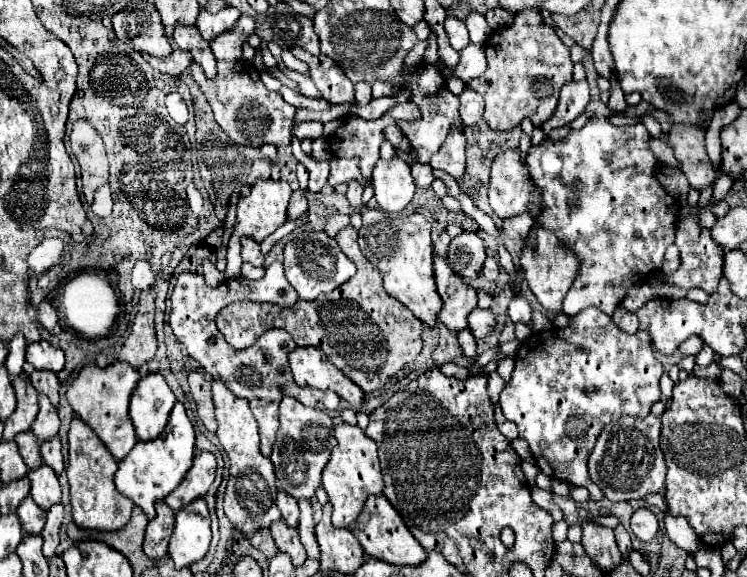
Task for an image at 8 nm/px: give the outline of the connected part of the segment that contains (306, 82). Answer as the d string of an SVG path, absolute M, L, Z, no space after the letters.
M285 67L285 75L301 85L301 93L303 93L305 97L321 97L321 93L317 91L317 87L313 85L313 81L311 81L309 77L305 77L305 75L297 73L297 71L291 71L291 69L287 69L287 67Z

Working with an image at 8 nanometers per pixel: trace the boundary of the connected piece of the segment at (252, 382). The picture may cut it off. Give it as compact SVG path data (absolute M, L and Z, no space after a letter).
M275 261L265 269L265 275L261 281L249 281L243 277L227 279L219 287L211 289L203 281L199 273L181 273L177 277L173 295L171 295L171 315L169 325L177 339L187 347L189 355L205 369L211 377L221 377L223 383L239 397L245 397L249 401L249 407L253 411L253 417L259 423L259 435L261 435L261 453L269 457L271 445L275 441L275 433L279 427L279 403L285 395L295 397L305 407L317 407L325 399L325 391L299 387L293 381L293 375L289 371L287 355L297 347L295 341L287 331L269 329L265 331L253 347L247 349L233 349L229 343L225 343L225 337L215 325L217 313L227 307L233 301L260 301L261 303L273 303L283 308L291 307L297 301L297 293L293 287L289 287L289 281L283 275L283 263Z

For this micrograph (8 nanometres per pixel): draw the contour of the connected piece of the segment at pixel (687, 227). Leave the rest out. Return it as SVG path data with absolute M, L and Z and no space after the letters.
M683 201L683 207L687 207L689 213L677 223L677 235L675 235L675 245L681 251L681 267L673 275L667 275L667 281L675 283L677 287L681 285L685 285L687 289L699 287L703 291L715 293L719 279L723 275L723 249L717 247L715 239L711 239L709 229L703 229L699 225L699 207L689 205L687 201Z

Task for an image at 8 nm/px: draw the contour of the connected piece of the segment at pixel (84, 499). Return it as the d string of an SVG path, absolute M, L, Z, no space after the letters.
M79 417L71 421L69 427L69 465L67 465L67 479L71 485L71 507L73 507L73 521L83 529L97 529L97 531L117 531L125 527L131 517L133 501L121 495L113 483L115 473L115 457L107 451L105 443L91 431L87 423Z

